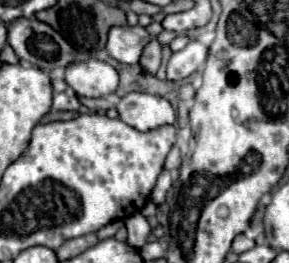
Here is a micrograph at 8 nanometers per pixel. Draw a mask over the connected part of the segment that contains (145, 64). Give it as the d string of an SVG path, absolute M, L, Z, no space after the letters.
M156 38L146 46L146 50L144 50L142 58L140 58L140 66L144 68L144 72L150 72L152 76L158 72L158 66L160 66L160 44L158 44Z

